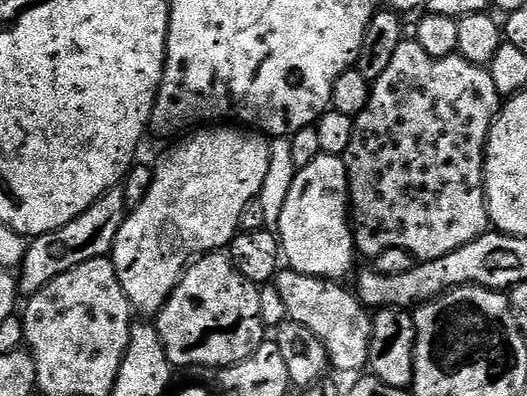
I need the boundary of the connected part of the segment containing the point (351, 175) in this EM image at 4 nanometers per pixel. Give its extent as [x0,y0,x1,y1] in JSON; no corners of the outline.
[343,38,502,262]

